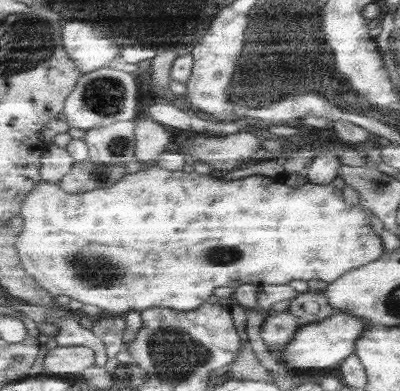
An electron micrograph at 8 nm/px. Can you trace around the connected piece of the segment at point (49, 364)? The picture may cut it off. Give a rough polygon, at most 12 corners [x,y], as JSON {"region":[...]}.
{"region":[[53,345],[42,358],[48,373],[80,375],[96,363],[90,347]]}

